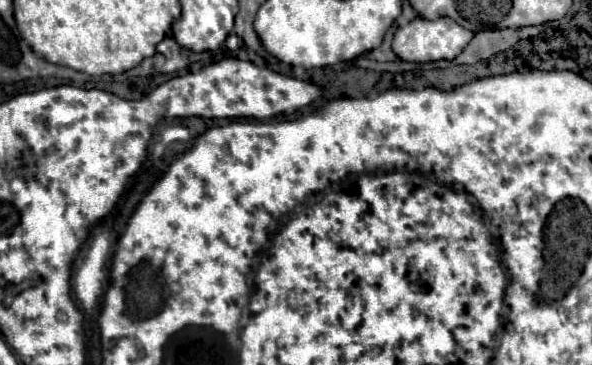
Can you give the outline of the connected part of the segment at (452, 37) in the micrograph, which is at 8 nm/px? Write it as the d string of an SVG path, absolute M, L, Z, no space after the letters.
M415 18L409 24L397 28L393 36L393 52L405 60L405 62L433 62L433 60L453 60L461 50L471 42L473 32L459 26L451 18L439 18L439 20L425 20Z

